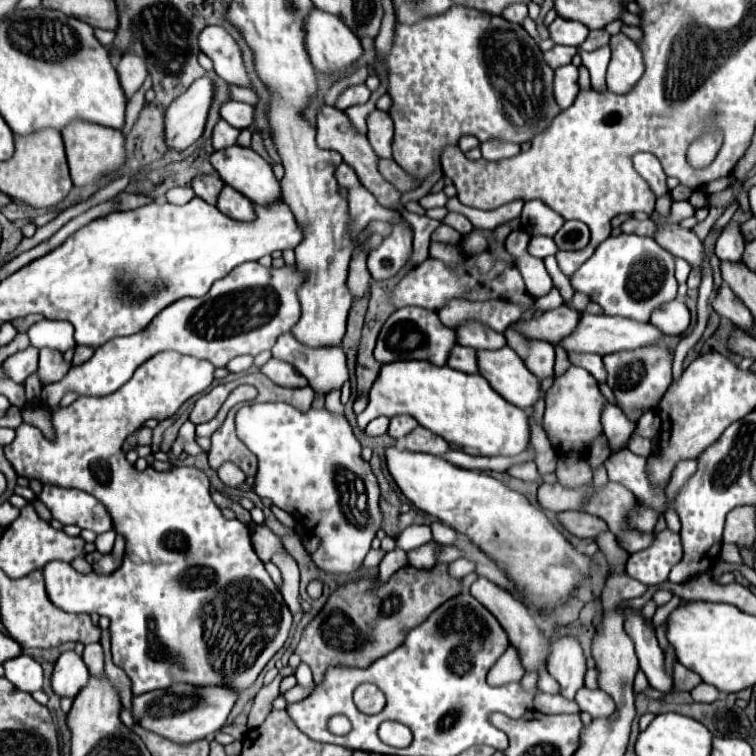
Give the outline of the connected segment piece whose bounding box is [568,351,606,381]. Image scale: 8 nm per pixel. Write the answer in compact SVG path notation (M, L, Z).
M570 351L568 353L568 359L572 365L578 365L578 367L584 367L586 371L590 371L598 381L604 381L606 379L606 371L604 371L604 365L602 365L602 357L596 355L596 353L576 353L576 351Z

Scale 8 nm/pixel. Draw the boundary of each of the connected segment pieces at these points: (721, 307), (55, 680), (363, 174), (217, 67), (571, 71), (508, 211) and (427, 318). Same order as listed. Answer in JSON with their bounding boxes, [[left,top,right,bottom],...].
[[712,285,754,329],[52,649,88,697],[316,105,400,207],[200,25,252,89],[554,63,578,111],[446,197,524,231],[374,307,456,365]]

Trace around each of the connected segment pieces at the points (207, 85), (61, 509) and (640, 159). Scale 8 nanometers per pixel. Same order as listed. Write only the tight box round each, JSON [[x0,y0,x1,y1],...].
[[166,77,216,149],[38,485,104,529],[632,153,668,191]]

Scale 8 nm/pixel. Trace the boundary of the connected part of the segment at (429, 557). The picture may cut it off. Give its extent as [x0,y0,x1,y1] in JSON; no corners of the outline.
[407,542,437,569]

